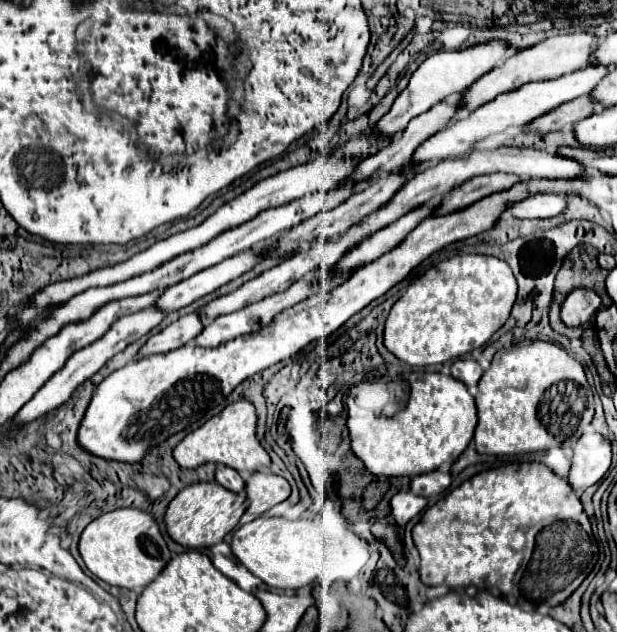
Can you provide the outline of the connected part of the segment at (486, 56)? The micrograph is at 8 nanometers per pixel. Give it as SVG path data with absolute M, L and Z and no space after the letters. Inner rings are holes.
M487 42L487 44L477 44L477 46L471 46L471 48L465 48L465 50L457 50L457 52L437 52L433 56L429 56L413 72L409 86L397 96L391 110L375 124L375 128L373 128L375 134L387 136L387 138L401 134L407 128L411 118L427 112L431 106L443 102L445 98L449 98L453 94L461 94L477 78L481 78L483 74L487 74L489 70L499 66L511 54L513 54L513 48L509 48L505 42Z

